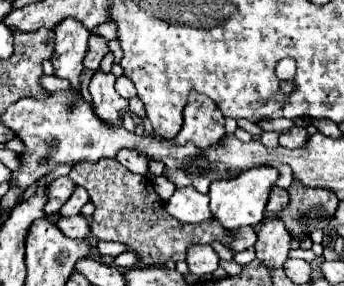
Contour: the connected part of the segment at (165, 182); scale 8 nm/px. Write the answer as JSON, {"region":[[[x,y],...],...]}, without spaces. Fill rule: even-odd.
{"region":[[[157,176],[157,178],[153,180],[153,186],[155,186],[155,192],[157,192],[163,200],[169,200],[171,194],[175,192],[175,184],[173,184],[169,178],[165,178],[165,176]]]}

